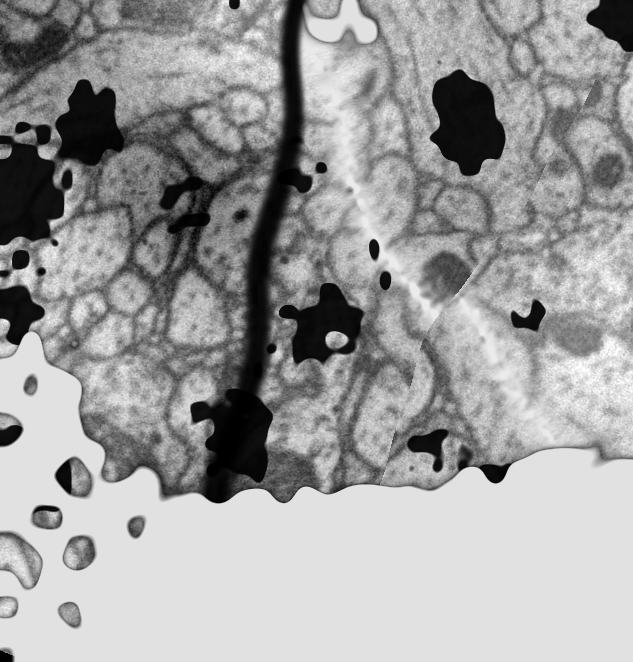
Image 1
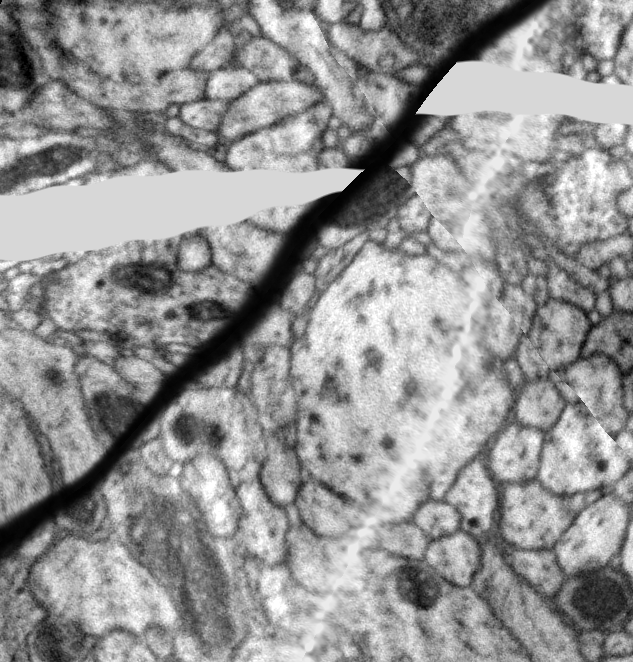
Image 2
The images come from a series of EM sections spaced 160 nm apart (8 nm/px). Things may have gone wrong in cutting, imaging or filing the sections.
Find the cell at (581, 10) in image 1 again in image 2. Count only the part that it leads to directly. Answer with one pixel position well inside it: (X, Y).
(88, 585)

